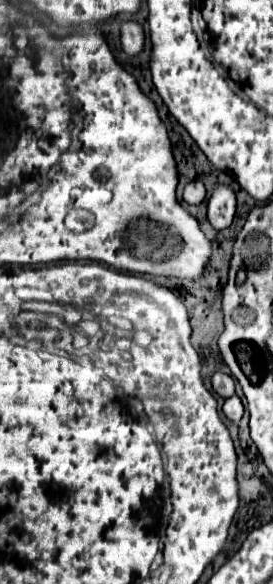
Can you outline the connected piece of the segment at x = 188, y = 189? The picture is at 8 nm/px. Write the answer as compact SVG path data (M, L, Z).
M191 181L183 189L183 199L191 205L199 205L205 199L205 187L201 181Z

